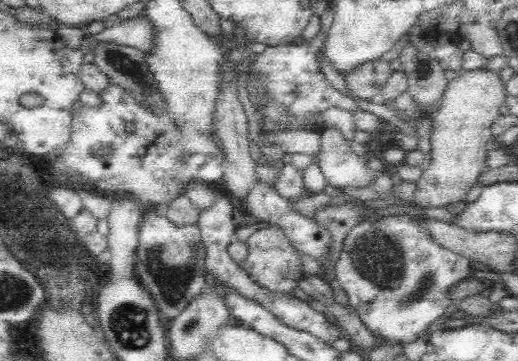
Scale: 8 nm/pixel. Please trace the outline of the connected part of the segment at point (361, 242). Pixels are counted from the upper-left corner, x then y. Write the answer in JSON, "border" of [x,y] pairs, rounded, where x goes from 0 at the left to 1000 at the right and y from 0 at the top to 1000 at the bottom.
{"border":[[[770,596],[683,626],[647,731],[647,770],[718,928],[782,956],[855,875],[871,837],[863,803],[905,773],[911,745],[903,715],[847,681],[786,596]]]}

